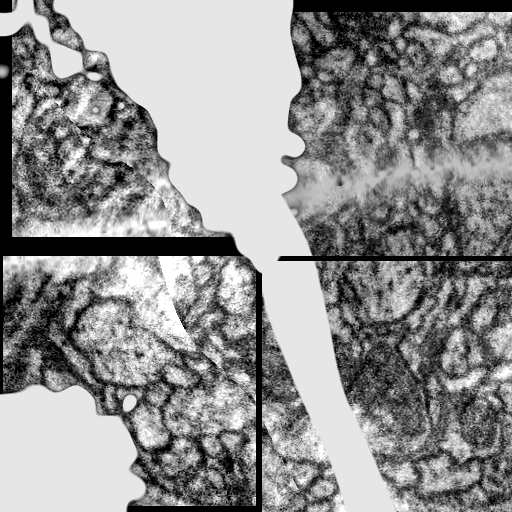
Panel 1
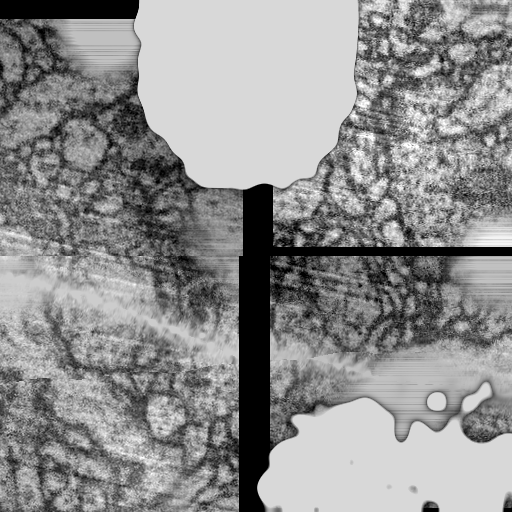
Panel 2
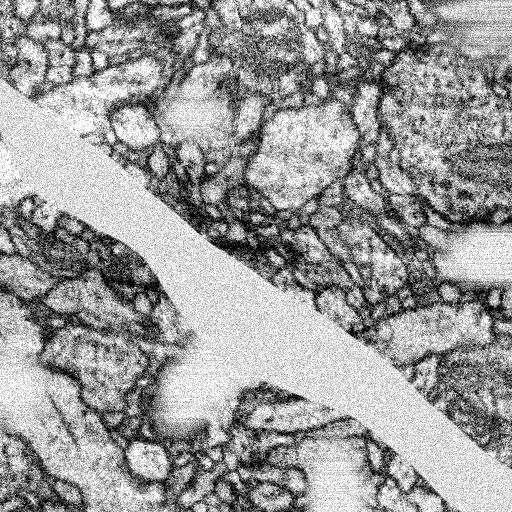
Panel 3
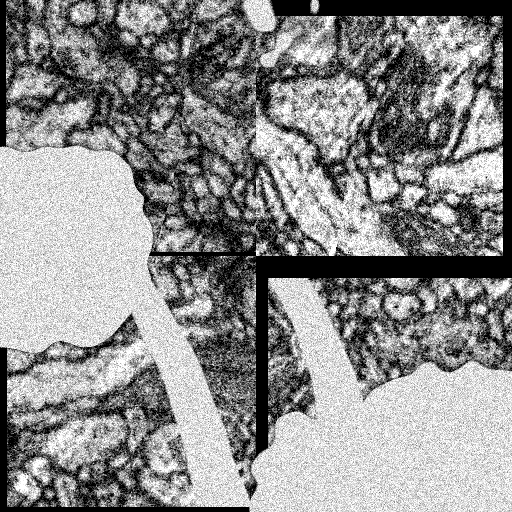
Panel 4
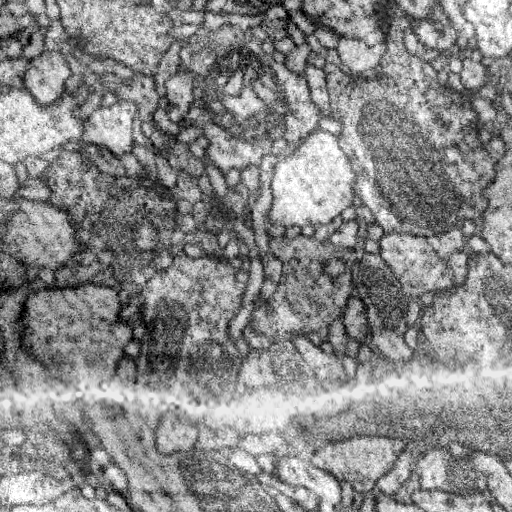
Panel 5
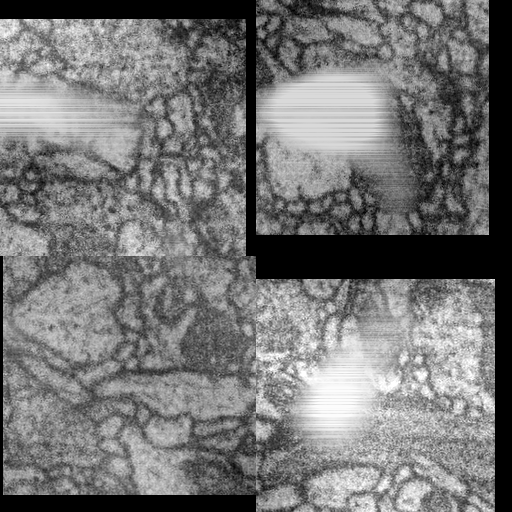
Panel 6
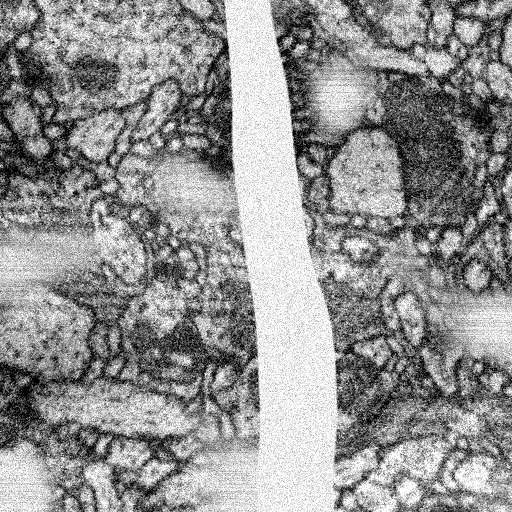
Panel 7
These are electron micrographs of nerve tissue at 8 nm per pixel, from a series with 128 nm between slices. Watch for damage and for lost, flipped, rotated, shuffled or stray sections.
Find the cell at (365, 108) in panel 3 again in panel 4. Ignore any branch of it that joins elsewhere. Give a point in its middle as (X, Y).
(370, 366)

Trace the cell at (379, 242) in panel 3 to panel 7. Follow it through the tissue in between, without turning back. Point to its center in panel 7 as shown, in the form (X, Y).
(414, 318)

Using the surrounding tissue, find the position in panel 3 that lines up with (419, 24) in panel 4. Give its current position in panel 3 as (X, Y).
(159, 331)

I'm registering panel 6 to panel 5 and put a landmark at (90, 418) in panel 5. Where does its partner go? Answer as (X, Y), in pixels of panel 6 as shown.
(83, 405)

